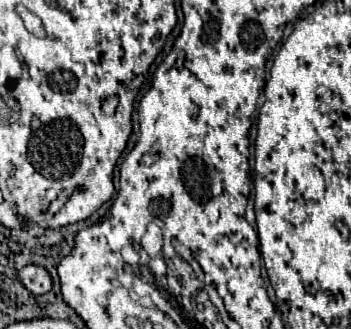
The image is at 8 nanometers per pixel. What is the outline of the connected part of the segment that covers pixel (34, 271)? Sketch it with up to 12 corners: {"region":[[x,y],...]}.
{"region":[[40,265],[18,271],[22,285],[44,295],[52,289],[48,271]]}

